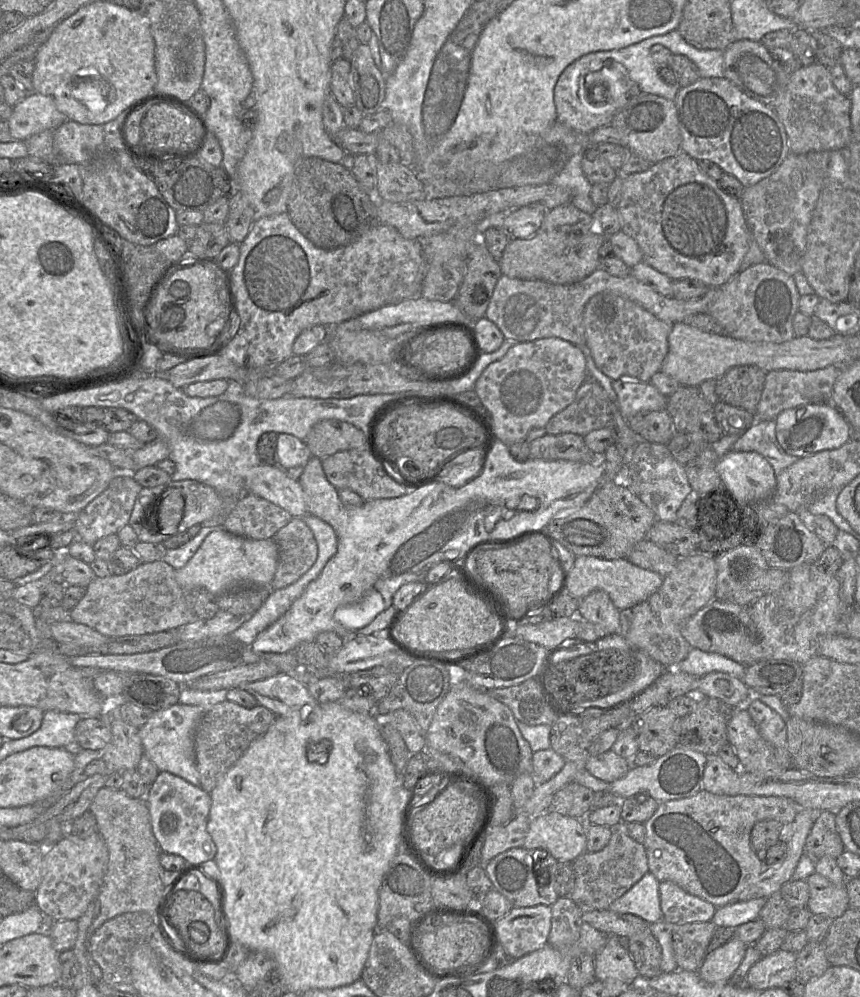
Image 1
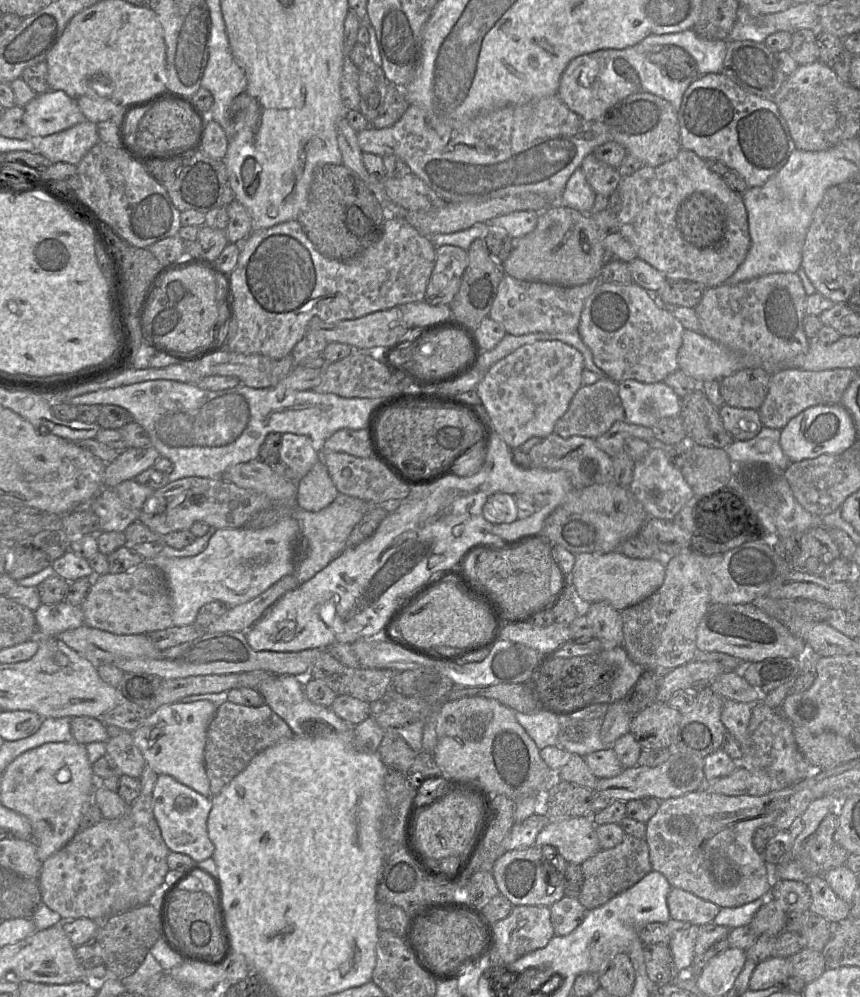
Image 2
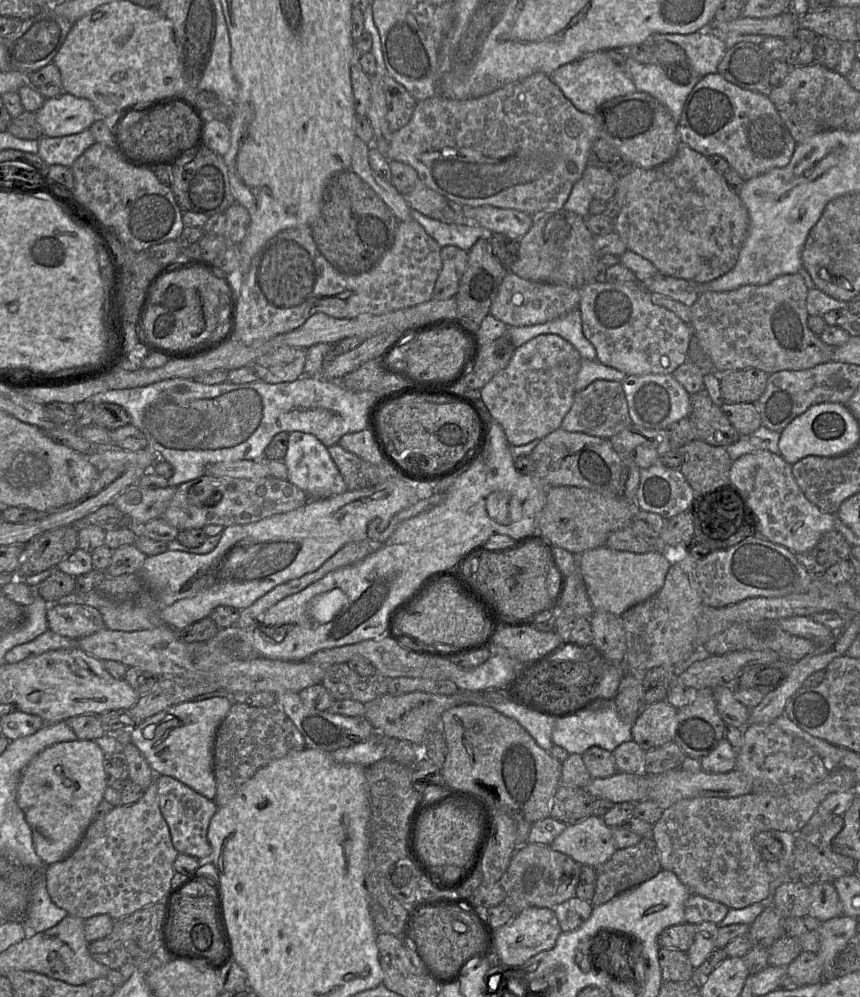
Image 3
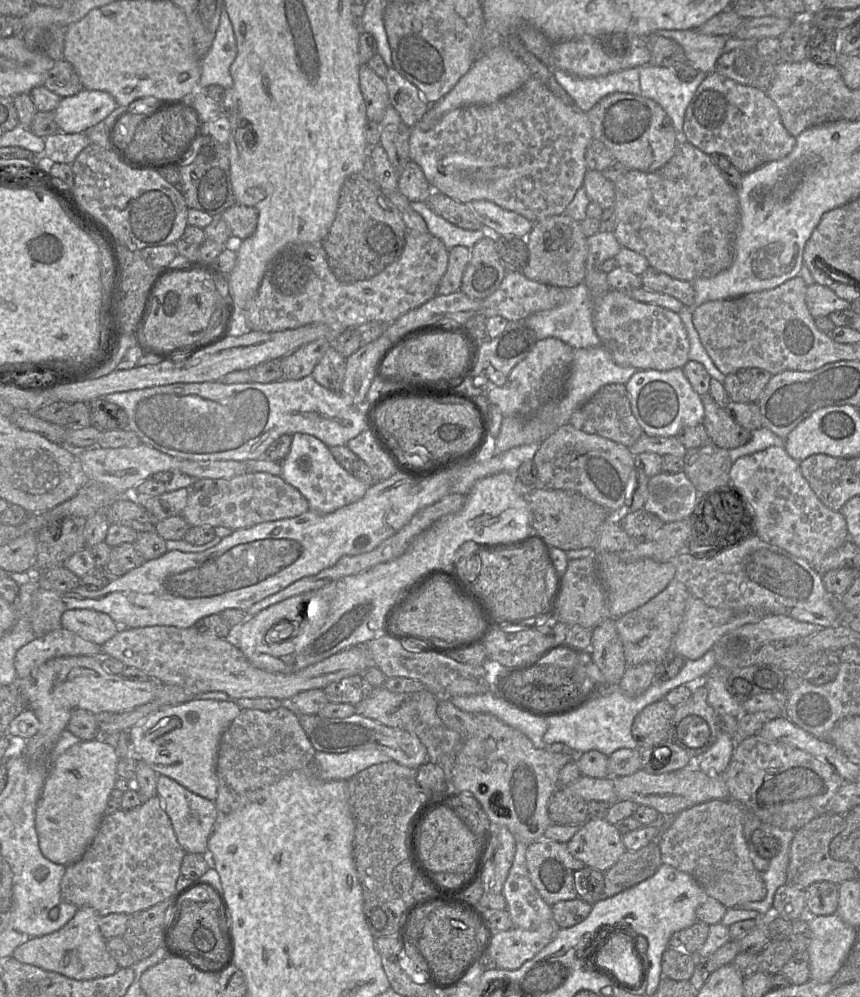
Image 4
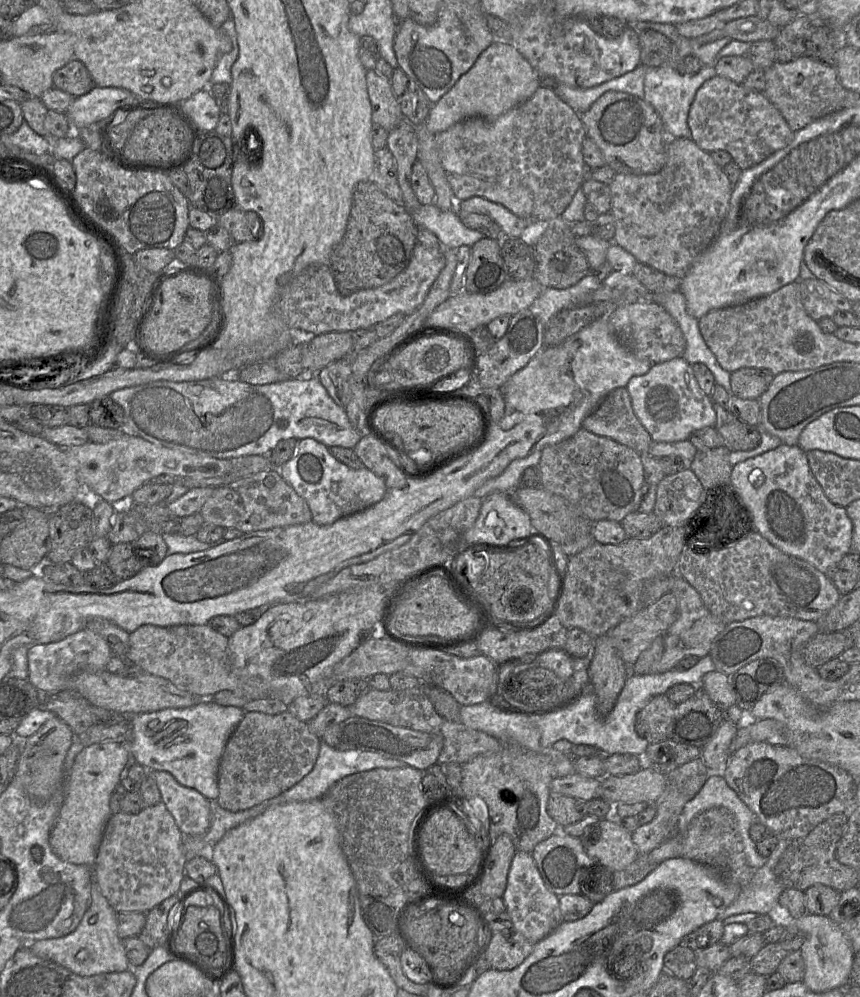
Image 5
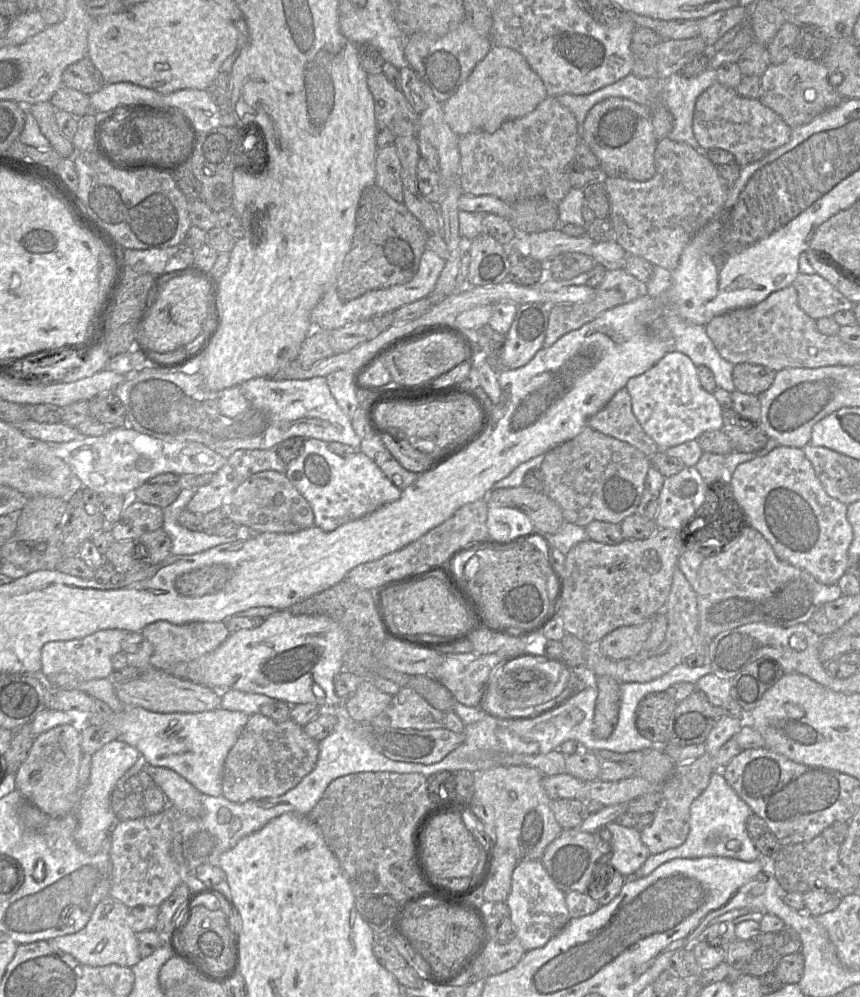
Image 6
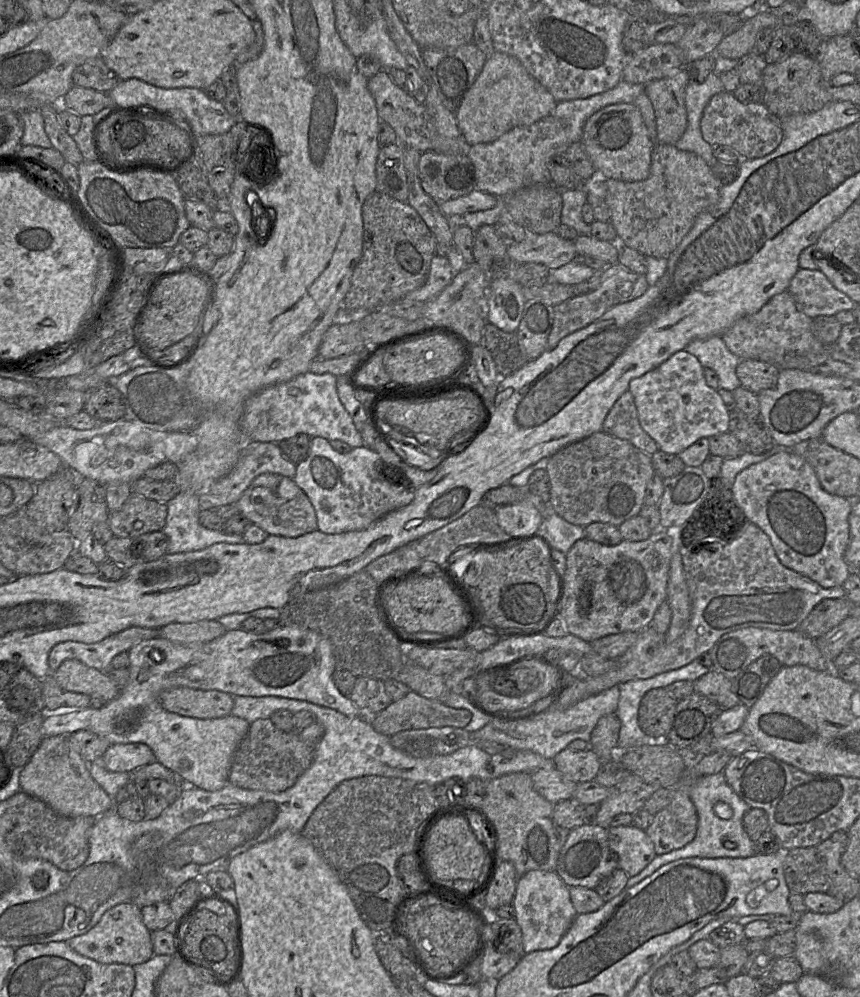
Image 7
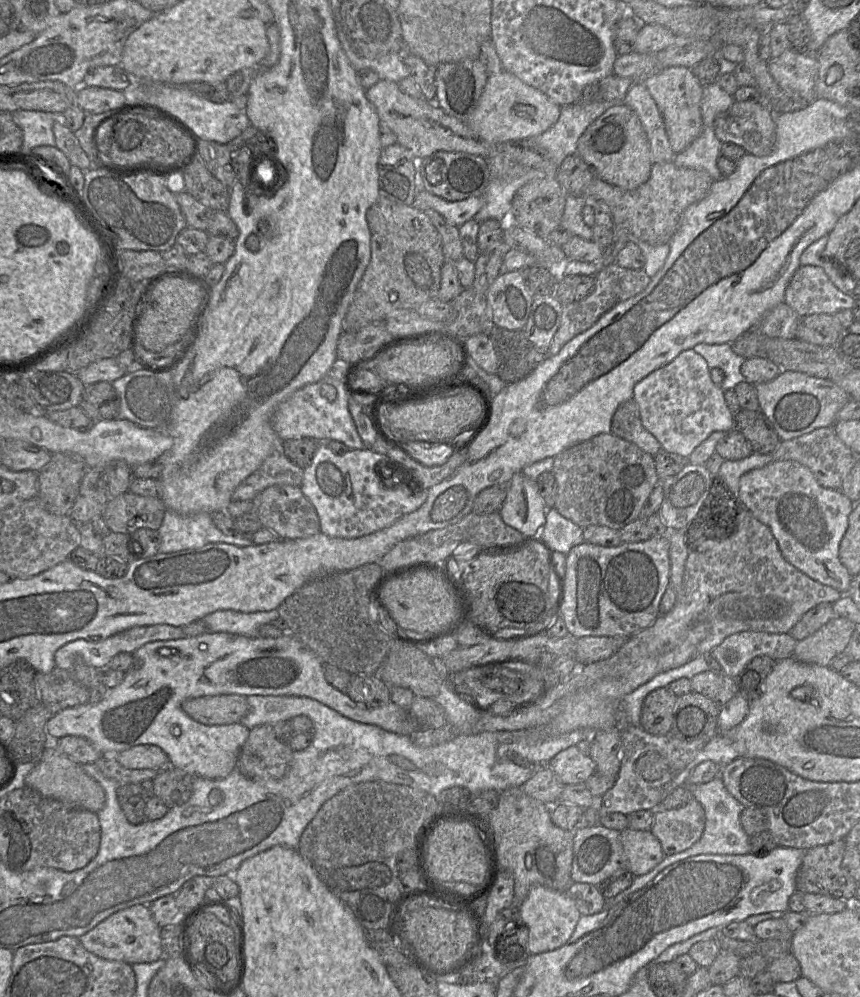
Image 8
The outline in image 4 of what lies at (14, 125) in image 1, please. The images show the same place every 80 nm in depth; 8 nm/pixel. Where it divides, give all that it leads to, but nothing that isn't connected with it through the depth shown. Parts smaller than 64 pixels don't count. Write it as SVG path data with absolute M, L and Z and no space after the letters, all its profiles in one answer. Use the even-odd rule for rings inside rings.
M83 89L61 99L53 111L54 119L60 132L81 133L103 121L117 106L107 92Z

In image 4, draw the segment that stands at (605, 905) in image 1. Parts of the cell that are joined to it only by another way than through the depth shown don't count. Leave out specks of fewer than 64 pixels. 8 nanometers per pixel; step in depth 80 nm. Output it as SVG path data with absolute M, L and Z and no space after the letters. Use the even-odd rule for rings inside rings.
M652 841L639 850L627 850L612 867L604 871L604 887L600 900L612 897L650 878L661 864L657 841Z

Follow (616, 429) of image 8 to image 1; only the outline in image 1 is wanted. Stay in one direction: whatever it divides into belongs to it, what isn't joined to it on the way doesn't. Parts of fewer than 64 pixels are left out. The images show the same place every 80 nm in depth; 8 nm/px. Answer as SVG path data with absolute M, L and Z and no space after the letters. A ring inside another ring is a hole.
M586 380L577 390L573 402L552 416L544 429L551 435L573 433L584 437L593 430L607 427L614 413L615 402L608 397L605 390L596 381Z

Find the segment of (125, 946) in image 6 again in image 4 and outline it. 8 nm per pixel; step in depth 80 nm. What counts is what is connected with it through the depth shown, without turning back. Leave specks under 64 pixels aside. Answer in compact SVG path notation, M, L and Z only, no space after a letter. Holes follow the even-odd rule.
M89 907L78 908L71 920L50 934L30 937L12 953L12 958L46 971L56 972L74 980L91 980L114 974L119 966L106 948L106 941L99 930L99 918Z

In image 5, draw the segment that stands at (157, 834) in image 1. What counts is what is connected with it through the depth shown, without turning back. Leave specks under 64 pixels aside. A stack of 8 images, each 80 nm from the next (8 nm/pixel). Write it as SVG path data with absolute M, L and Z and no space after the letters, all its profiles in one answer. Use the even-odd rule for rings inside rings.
M151 771L161 793L161 801L183 835L202 834L212 821L211 801L193 788L181 785L169 772Z

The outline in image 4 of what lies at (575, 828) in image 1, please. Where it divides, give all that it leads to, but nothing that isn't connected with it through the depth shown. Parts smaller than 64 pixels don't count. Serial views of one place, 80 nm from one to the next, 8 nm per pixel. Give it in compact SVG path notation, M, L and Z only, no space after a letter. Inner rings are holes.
M589 817L566 844L572 856L603 872L627 851L622 833L605 818Z

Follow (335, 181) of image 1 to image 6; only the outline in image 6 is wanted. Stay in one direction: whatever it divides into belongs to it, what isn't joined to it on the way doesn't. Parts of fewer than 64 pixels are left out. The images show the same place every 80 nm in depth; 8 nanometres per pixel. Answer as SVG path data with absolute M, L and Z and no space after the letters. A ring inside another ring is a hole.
M376 184L364 188L356 210L351 248L336 276L336 294L339 299L350 301L368 291L410 281L418 271L428 235L403 203L393 200Z

